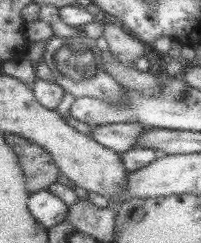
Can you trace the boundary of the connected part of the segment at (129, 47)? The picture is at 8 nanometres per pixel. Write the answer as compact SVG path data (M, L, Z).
M110 19L104 22L101 37L107 42L109 53L120 63L134 63L136 59L143 57L149 48L138 38L125 33L117 22Z

